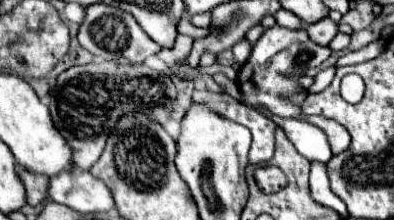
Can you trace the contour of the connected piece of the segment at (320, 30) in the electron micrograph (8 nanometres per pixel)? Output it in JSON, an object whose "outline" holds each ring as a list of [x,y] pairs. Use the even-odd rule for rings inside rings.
{"outline":[[[324,18],[324,20],[318,20],[318,22],[314,22],[314,24],[308,24],[308,26],[306,26],[306,32],[308,32],[308,36],[310,36],[312,42],[316,42],[316,44],[320,44],[320,46],[328,46],[330,40],[332,40],[332,38],[336,36],[336,32],[338,32],[338,24],[332,22],[330,18]]]}

